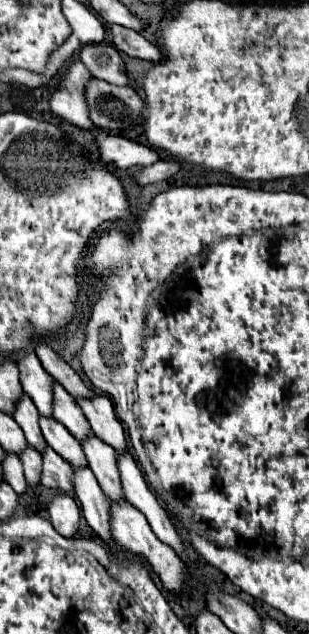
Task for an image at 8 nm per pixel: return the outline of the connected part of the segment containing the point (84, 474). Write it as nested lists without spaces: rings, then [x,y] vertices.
[[[77,466],[73,468],[71,482],[75,496],[81,502],[81,510],[87,524],[95,530],[97,536],[113,544],[113,536],[109,534],[109,504],[95,474],[91,474],[89,466]]]

